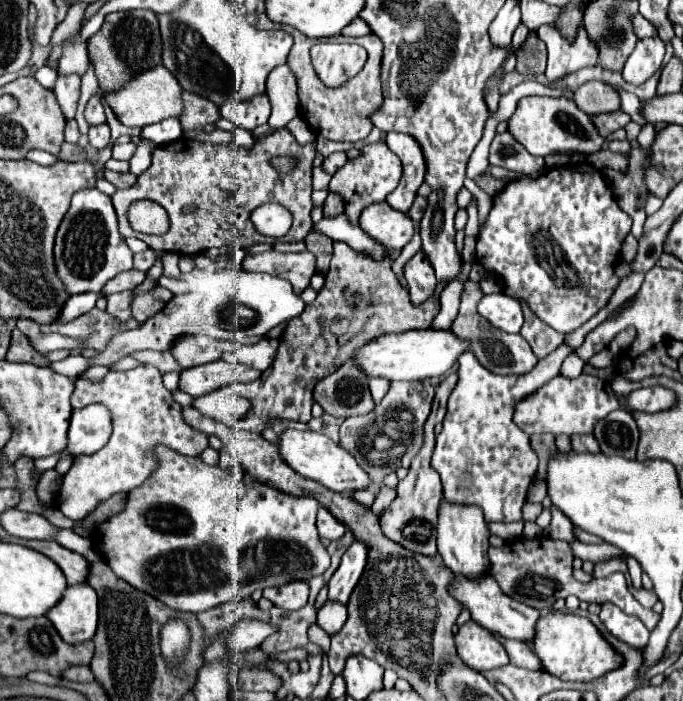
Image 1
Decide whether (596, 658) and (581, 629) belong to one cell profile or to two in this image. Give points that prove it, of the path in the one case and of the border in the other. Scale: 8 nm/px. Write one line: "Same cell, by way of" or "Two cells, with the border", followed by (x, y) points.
Same cell, by way of (594, 658)

